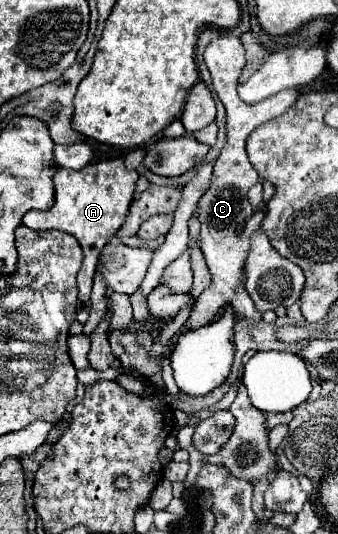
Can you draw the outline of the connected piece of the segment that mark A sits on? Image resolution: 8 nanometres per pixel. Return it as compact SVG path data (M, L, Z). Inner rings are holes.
M122 158L104 160L88 164L82 170L68 170L60 168L54 176L54 188L56 188L56 202L48 212L32 210L24 216L24 226L32 230L50 230L58 228L62 232L72 234L78 244L84 250L84 262L78 274L78 314L76 320L84 324L88 320L90 312L90 290L92 290L92 278L96 272L96 262L100 256L100 250L106 246L108 238L118 232L118 228L124 224L124 218L128 214L130 202L134 198L134 188L138 182L138 172L128 170L124 166Z

